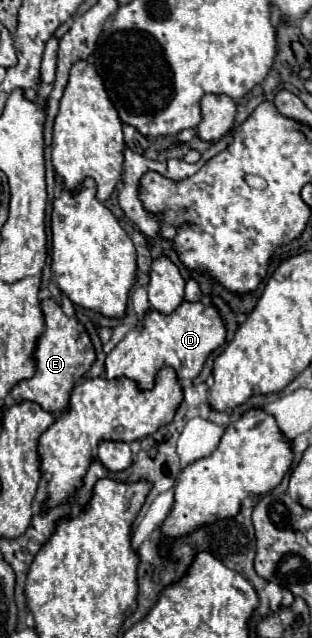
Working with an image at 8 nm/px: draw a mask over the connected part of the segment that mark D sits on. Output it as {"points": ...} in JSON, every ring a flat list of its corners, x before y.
{"points":[[183,301,171,315,163,315,159,311,149,311,139,327,131,329,125,339,107,355,105,359,105,377,119,379,127,377,137,383,139,389,151,389,155,385,155,377,163,367,171,367,177,373,177,379,195,379,207,357,225,343,225,325,219,317,219,311,203,303,187,303]]}

